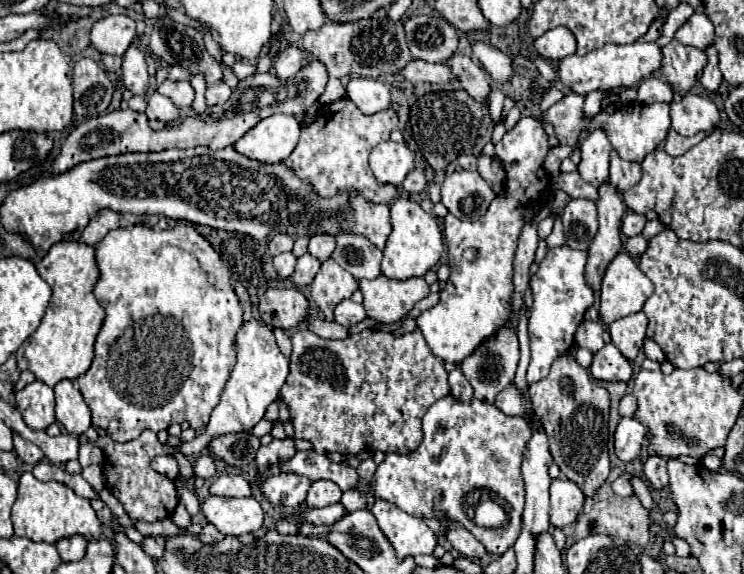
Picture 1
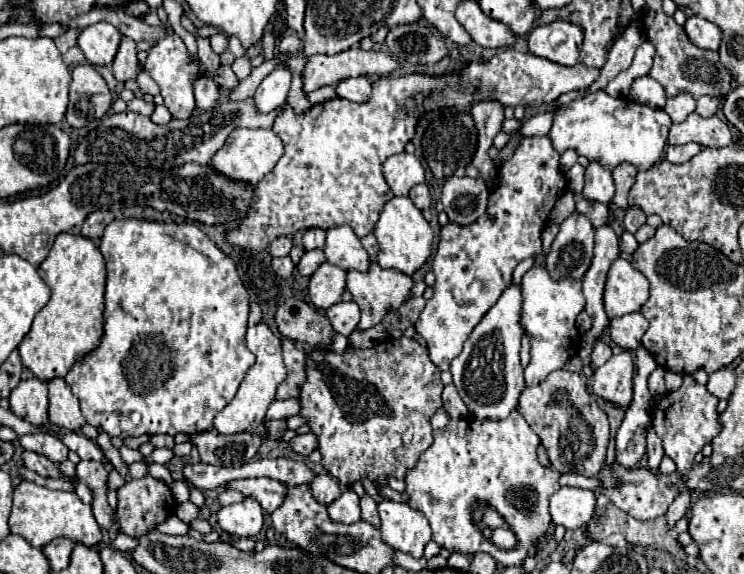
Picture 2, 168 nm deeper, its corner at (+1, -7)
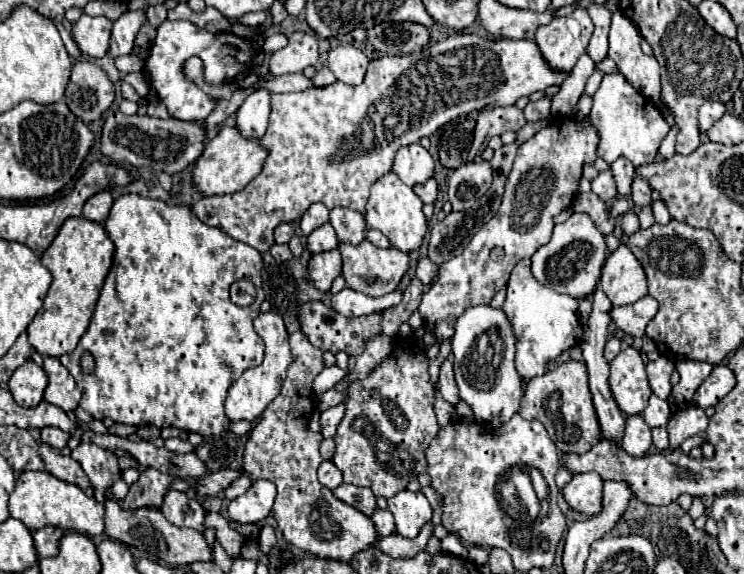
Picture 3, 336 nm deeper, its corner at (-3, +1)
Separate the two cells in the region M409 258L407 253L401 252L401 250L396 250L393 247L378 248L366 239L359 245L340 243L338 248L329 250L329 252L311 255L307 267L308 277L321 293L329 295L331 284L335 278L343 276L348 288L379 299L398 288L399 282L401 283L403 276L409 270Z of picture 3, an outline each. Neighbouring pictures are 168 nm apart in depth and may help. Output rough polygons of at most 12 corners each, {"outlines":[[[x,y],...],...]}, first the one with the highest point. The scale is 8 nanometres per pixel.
{"outlines":[[[366,239],[340,243],[347,287],[379,299],[393,292],[410,257]],[[338,248],[310,257],[308,277],[321,293],[342,276]]]}

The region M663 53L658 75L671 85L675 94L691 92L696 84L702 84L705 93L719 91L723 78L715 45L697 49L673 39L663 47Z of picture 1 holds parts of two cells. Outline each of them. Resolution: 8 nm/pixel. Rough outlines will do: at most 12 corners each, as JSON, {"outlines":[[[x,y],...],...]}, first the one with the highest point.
{"outlines":[[[673,39],[658,75],[675,94],[691,92],[704,68],[703,49]],[[716,46],[704,50],[699,84],[705,93],[718,92],[723,82]]]}

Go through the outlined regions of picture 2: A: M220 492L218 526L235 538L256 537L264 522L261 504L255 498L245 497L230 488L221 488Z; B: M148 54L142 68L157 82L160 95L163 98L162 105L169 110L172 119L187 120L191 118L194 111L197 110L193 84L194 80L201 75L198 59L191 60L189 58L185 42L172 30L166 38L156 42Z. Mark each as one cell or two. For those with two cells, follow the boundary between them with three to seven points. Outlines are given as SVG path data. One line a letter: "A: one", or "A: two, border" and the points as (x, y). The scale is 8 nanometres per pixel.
A: two, border (246, 497), (241, 501), (219, 507)
B: one

